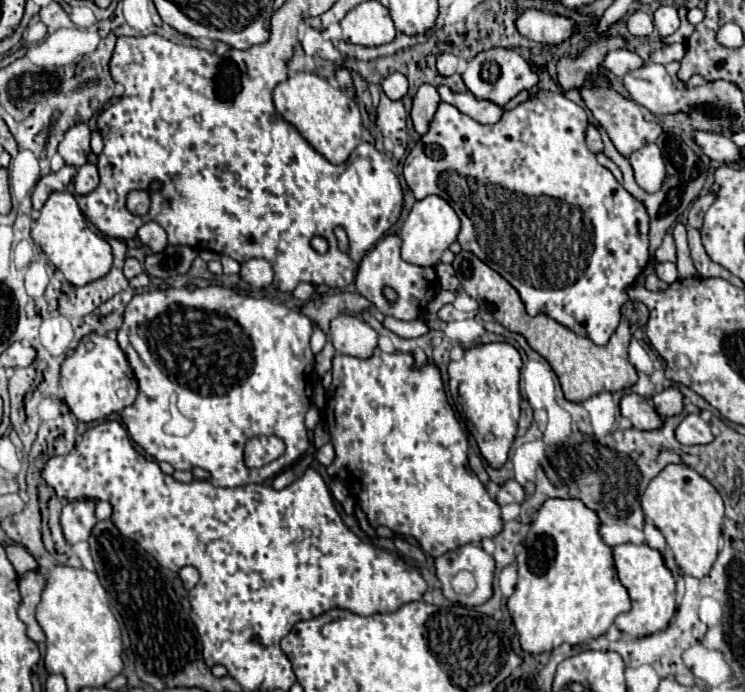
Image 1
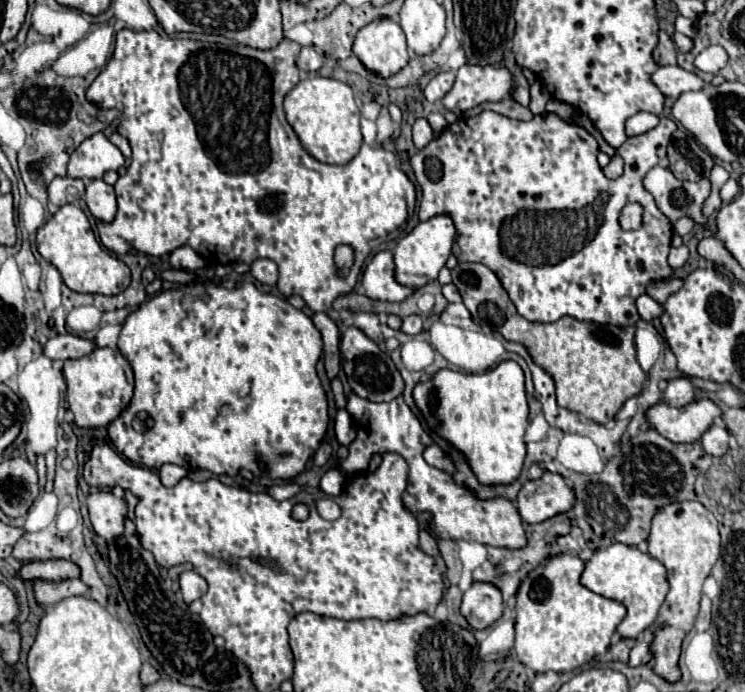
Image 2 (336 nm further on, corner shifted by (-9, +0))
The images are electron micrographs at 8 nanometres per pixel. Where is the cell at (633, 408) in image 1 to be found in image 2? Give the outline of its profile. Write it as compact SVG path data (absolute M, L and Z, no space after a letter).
M709 398L693 400L687 408L673 408L665 402L647 410L647 420L653 428L671 442L697 442L705 428L713 424L723 410Z

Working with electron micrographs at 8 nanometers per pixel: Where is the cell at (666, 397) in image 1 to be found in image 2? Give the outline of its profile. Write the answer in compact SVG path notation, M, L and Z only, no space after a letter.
M673 378L673 380L669 380L669 386L663 392L663 400L669 406L675 406L675 408L687 406L689 402L693 402L693 384L689 382L689 378Z

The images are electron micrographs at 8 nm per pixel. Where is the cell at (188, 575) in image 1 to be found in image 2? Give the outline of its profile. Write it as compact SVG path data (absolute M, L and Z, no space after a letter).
M183 572L179 576L179 584L181 584L181 592L183 592L183 600L187 604L191 604L193 600L201 598L207 592L207 582L205 578L201 578L197 572Z

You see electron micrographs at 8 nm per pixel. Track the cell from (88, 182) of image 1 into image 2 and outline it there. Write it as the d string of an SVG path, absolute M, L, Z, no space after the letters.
M91 180L85 188L85 202L89 212L99 218L101 222L111 222L117 212L115 192L113 186L105 184L103 180Z

